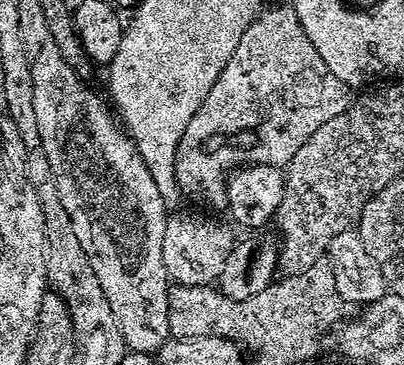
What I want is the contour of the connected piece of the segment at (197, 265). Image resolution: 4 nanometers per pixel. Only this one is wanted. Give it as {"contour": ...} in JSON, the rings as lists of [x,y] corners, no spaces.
{"contour":[[[171,213],[164,228],[164,268],[177,285],[204,286],[217,279],[235,245],[234,234],[224,223],[213,222],[202,214]]]}

